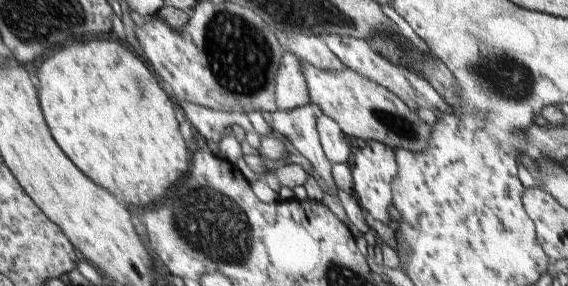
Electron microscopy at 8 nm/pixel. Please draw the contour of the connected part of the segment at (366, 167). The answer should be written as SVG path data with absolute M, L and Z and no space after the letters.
M367 141L357 153L355 159L351 161L353 169L353 197L363 205L363 209L375 219L381 221L385 225L387 219L387 205L391 205L391 179L397 173L397 165L395 165L395 151L383 143L377 141Z

